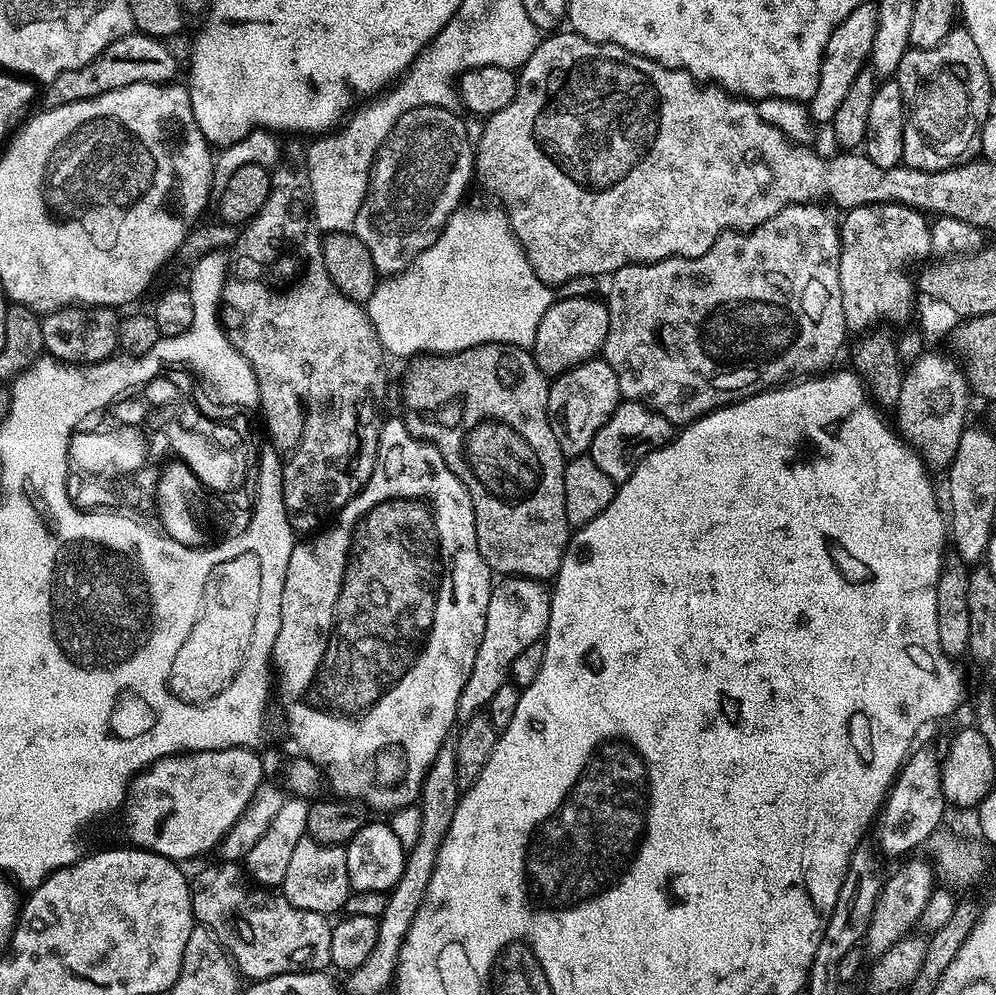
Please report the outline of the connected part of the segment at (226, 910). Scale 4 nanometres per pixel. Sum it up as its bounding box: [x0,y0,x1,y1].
[191,862,332,977]

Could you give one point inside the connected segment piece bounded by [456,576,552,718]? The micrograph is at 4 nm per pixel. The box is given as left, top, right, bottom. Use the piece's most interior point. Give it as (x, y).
(519, 612)

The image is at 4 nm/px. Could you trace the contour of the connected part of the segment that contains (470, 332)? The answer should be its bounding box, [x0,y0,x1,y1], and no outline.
[366,206,554,358]

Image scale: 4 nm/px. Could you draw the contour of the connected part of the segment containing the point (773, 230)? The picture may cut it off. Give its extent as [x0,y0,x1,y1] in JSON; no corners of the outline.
[602,203,844,426]

